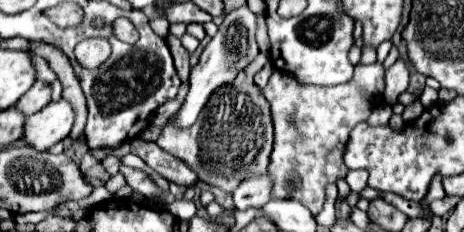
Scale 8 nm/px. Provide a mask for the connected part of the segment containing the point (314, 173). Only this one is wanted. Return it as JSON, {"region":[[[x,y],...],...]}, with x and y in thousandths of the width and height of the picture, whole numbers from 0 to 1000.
{"region":[[[819,263],[802,280],[767,280],[767,341],[759,358],[737,358],[724,375],[647,375],[629,323],[612,306],[591,306],[578,375],[569,384],[569,418],[586,461],[591,513],[591,625],[582,677],[582,746],[591,754],[591,849],[599,858],[642,858],[655,892],[668,901],[672,927],[685,927],[698,884],[698,806],[703,789],[724,789],[733,763],[750,746],[741,720],[739,668],[754,565],[767,530],[789,522],[784,496],[784,401],[823,409],[828,392],[828,289]]]}

